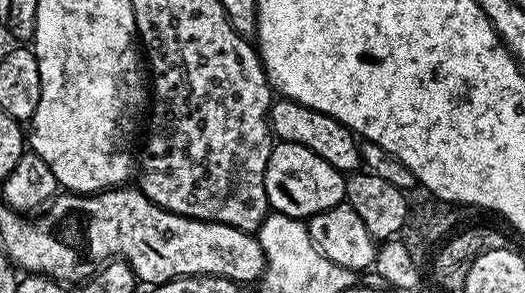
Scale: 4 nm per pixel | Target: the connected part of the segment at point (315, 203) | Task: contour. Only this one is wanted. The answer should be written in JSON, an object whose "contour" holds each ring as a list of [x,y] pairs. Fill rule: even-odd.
{"contour":[[[281,140],[273,143],[270,162],[266,162],[266,198],[272,212],[307,221],[309,216],[345,203],[345,173],[338,171],[326,158],[318,158],[314,150],[298,146],[298,142]]]}

